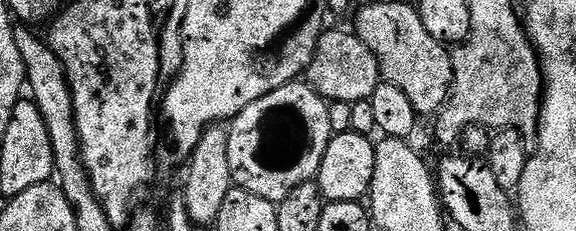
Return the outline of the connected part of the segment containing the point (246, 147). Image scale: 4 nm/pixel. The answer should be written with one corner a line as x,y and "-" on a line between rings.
307,82
278,86
278,90
258,98
258,102
250,102
228,128
233,185
277,205
294,186
315,180
322,154
326,154
326,146
334,135
328,105
329,101
322,99

